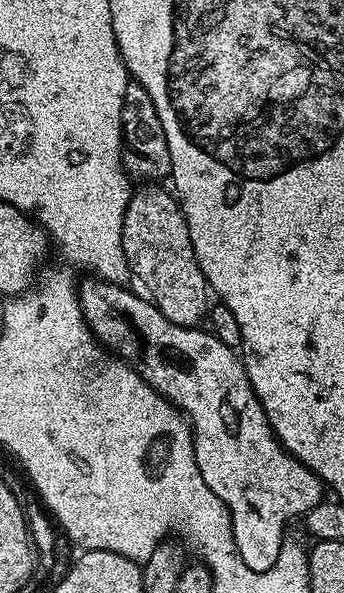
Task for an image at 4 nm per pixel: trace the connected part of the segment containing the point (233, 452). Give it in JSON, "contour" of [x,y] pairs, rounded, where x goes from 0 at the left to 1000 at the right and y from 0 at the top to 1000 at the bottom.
{"contour":[[[259,467],[247,479],[233,479],[233,530],[244,543],[308,587],[326,589],[378,616],[401,610],[398,590],[410,590],[410,631],[451,658],[535,695],[561,722],[561,755],[578,794],[596,816],[666,858],[677,879],[677,911],[689,931],[706,939],[706,949],[733,963],[788,961],[805,951],[823,914],[817,899],[828,889],[817,875],[846,875],[858,868],[881,872],[916,852],[939,847],[951,835],[945,816],[805,742],[794,718],[782,715],[765,683],[718,636],[712,614],[680,587],[648,582],[648,575],[581,550],[523,551],[485,541],[485,535],[474,535],[465,521],[419,496],[395,497],[369,486],[279,467]]]}

